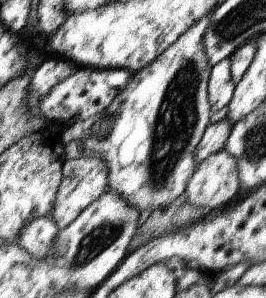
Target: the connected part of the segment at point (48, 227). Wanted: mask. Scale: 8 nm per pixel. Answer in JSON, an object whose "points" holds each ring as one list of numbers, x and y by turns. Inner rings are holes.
{"points":[[49,215,31,218,28,224,23,225,22,232,19,232,18,245,33,257,44,258,49,253,58,229]]}

